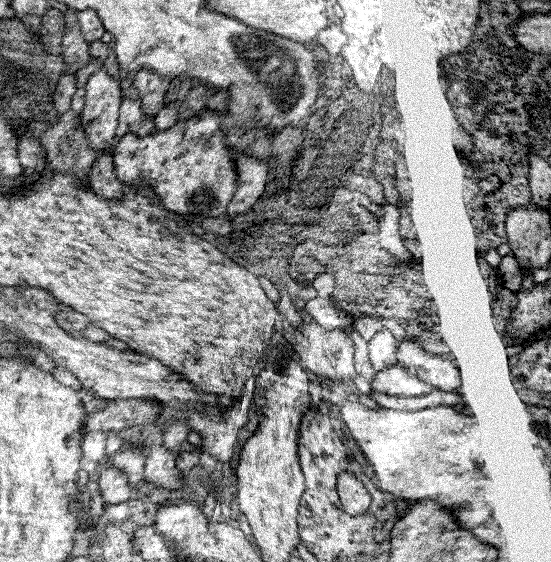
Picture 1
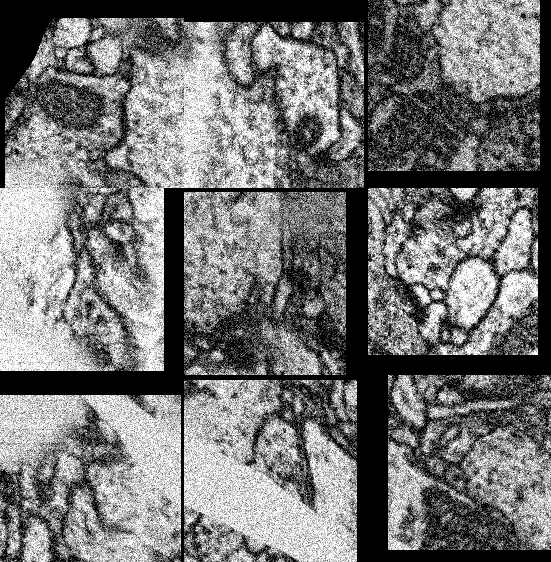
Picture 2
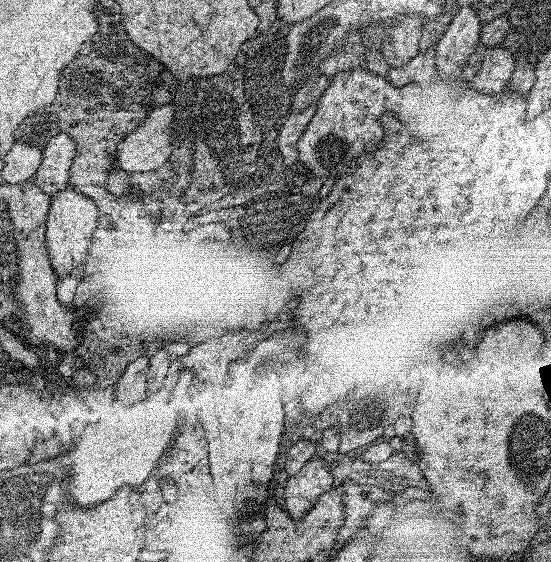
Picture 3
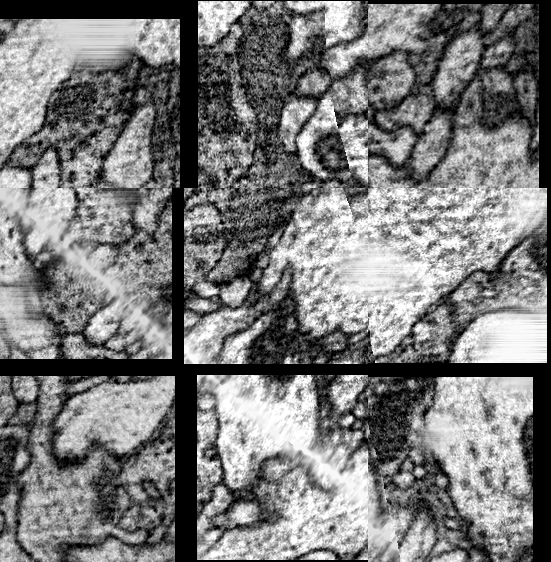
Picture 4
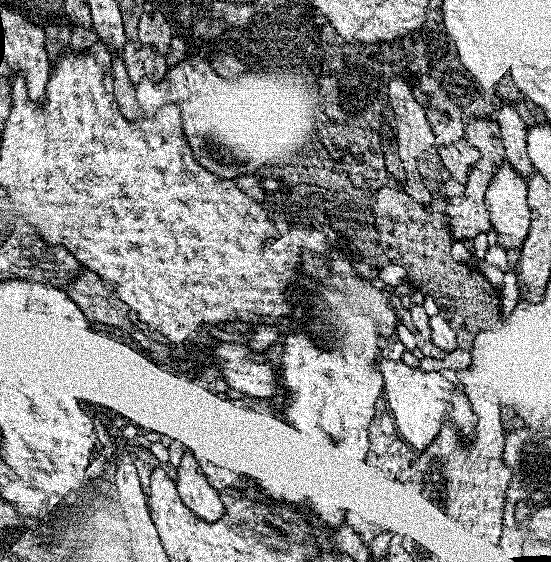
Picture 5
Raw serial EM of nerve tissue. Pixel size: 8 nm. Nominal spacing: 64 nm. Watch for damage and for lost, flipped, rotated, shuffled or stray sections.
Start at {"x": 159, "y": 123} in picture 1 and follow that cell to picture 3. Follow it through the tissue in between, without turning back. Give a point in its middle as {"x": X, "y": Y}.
{"x": 375, "y": 64}

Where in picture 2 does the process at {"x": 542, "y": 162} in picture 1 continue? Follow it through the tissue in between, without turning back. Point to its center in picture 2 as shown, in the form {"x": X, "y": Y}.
{"x": 514, "y": 254}

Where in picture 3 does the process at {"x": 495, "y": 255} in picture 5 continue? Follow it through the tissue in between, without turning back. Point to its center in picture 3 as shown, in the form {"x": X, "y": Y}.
{"x": 66, "y": 291}

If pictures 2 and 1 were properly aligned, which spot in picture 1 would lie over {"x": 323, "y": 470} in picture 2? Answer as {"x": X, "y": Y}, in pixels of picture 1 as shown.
{"x": 371, "y": 442}

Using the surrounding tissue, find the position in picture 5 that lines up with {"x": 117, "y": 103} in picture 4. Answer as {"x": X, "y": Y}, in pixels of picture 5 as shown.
{"x": 422, "y": 85}

